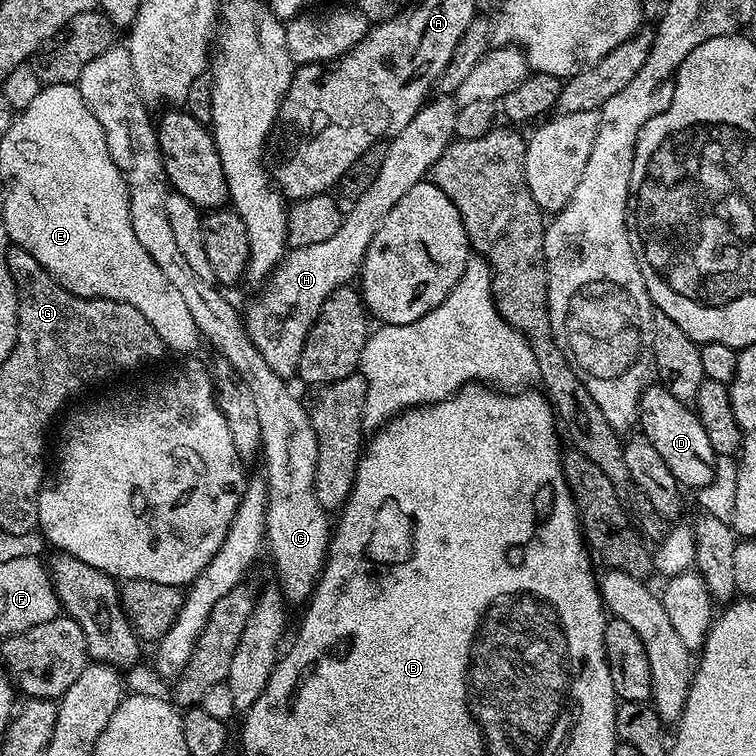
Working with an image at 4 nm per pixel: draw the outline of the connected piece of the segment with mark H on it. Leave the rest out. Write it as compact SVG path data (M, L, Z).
M437 95L425 102L418 110L418 114L414 114L414 118L410 118L406 130L402 130L397 136L391 137L387 141L388 149L386 158L382 158L382 170L378 170L374 182L370 182L368 189L353 199L356 201L353 202L352 209L344 212L344 220L338 226L334 238L329 238L327 242L318 242L314 246L291 249L263 285L264 293L249 306L248 312L246 308L248 336L252 339L258 354L262 354L262 358L266 358L266 362L270 366L270 370L274 370L274 374L292 378L299 373L302 346L306 342L322 306L334 290L343 288L349 282L357 279L366 250L370 246L378 226L382 226L386 214L390 214L390 210L394 210L394 202L398 202L398 198L402 198L402 194L406 194L406 190L410 190L410 186L421 183L427 177L430 166L434 166L434 162L438 162L438 158L442 158L442 154L456 136L457 107L455 99L442 95Z

